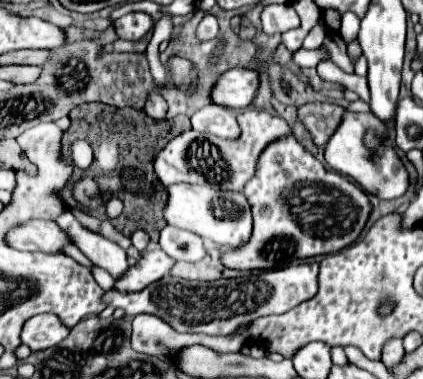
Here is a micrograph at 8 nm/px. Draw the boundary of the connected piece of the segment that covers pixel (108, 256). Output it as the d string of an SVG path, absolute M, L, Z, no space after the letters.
M66 210L64 214L60 214L60 218L54 220L58 224L58 228L62 228L62 232L68 232L68 238L72 240L72 244L76 248L82 250L82 254L96 266L106 268L114 278L120 278L126 268L126 252L112 240L96 234L96 232L88 232L88 228L84 228L70 210Z

